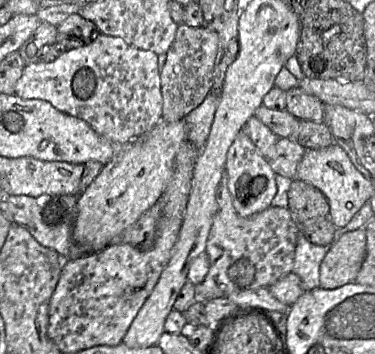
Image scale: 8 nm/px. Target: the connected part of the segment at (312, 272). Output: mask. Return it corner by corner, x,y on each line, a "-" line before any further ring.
299,224
292,272
300,278
304,291
319,287
320,265
331,245
332,243
325,246
312,244
303,235

